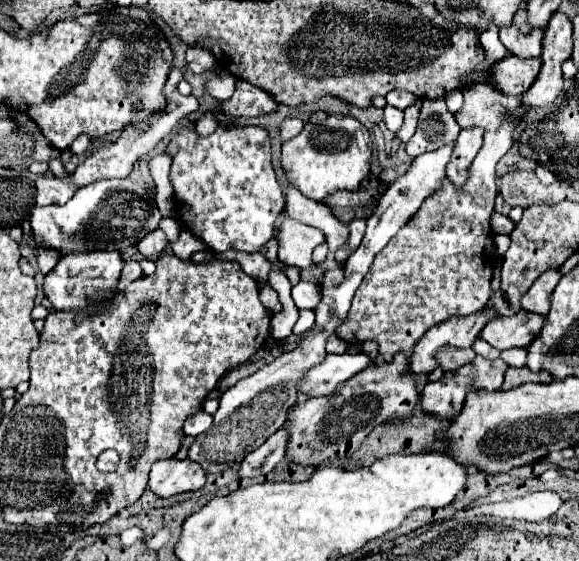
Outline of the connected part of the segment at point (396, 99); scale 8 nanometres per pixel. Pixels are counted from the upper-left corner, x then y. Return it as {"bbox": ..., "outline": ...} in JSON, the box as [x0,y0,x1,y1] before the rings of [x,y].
{"bbox":[387,90,421,110],"outline":[[[391,90],[391,92],[387,94],[387,104],[395,106],[395,108],[399,108],[399,110],[405,110],[405,108],[417,104],[419,100],[421,100],[419,96],[411,94],[411,92],[401,92],[401,90]]]}

